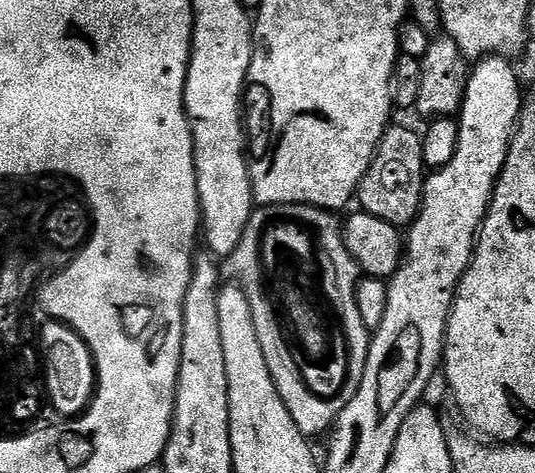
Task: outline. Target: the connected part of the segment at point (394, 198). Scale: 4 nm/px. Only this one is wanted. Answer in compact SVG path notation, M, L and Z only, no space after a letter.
M388 125L383 133L375 152L375 159L371 162L370 168L365 172L357 191L357 202L360 202L362 213L372 214L389 224L400 228L410 227L411 221L419 212L419 205L423 199L423 180L425 177L425 167L423 164L423 140L417 133L414 134L407 126Z

